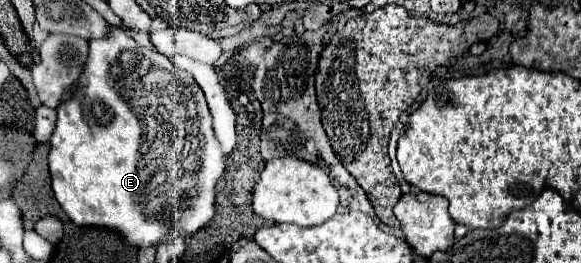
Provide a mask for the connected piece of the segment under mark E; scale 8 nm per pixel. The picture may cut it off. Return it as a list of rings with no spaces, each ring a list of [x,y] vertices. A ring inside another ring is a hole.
[[[108,25],[108,33],[102,39],[90,39],[88,41],[88,59],[86,65],[78,77],[76,91],[68,101],[62,101],[56,109],[58,121],[54,127],[54,133],[50,137],[50,155],[48,155],[48,165],[50,165],[50,175],[52,175],[52,189],[62,205],[62,209],[68,213],[70,219],[74,219],[76,225],[98,225],[98,227],[110,227],[122,233],[124,241],[136,247],[152,247],[158,245],[160,241],[166,241],[174,235],[192,235],[200,227],[208,225],[210,219],[214,217],[214,187],[220,175],[224,173],[224,157],[222,151],[218,149],[218,141],[212,133],[212,117],[204,99],[202,89],[198,83],[192,79],[190,73],[180,71],[168,57],[164,55],[152,55],[144,47],[140,47],[124,29]],[[152,141],[152,159],[142,159],[140,149],[144,143]]]

